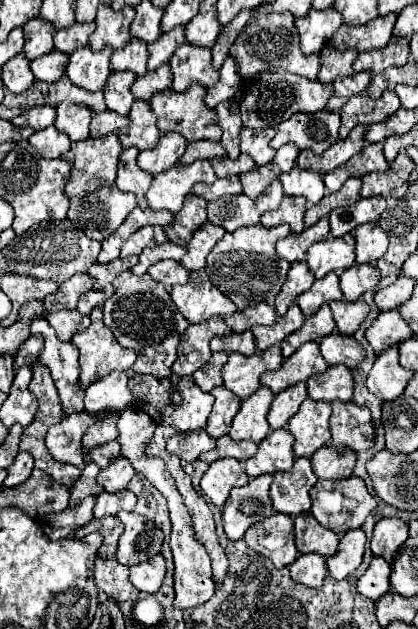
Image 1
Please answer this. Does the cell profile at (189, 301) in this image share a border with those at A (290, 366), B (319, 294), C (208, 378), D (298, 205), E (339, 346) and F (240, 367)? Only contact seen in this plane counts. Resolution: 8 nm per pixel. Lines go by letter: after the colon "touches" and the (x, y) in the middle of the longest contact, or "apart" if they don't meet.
A: apart
B: apart
C: apart
D: apart
E: apart
F: apart

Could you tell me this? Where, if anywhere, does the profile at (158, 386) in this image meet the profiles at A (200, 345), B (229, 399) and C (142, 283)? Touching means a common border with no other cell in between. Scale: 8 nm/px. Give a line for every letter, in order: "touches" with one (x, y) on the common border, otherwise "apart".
A: touches (182, 375)
B: touches (210, 409)
C: touches (154, 376)

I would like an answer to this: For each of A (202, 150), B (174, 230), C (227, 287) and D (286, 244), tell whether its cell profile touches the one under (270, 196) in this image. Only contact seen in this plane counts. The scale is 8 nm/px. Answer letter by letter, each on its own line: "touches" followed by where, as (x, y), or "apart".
A: apart
B: touches (206, 211)
C: touches (243, 226)
D: apart

